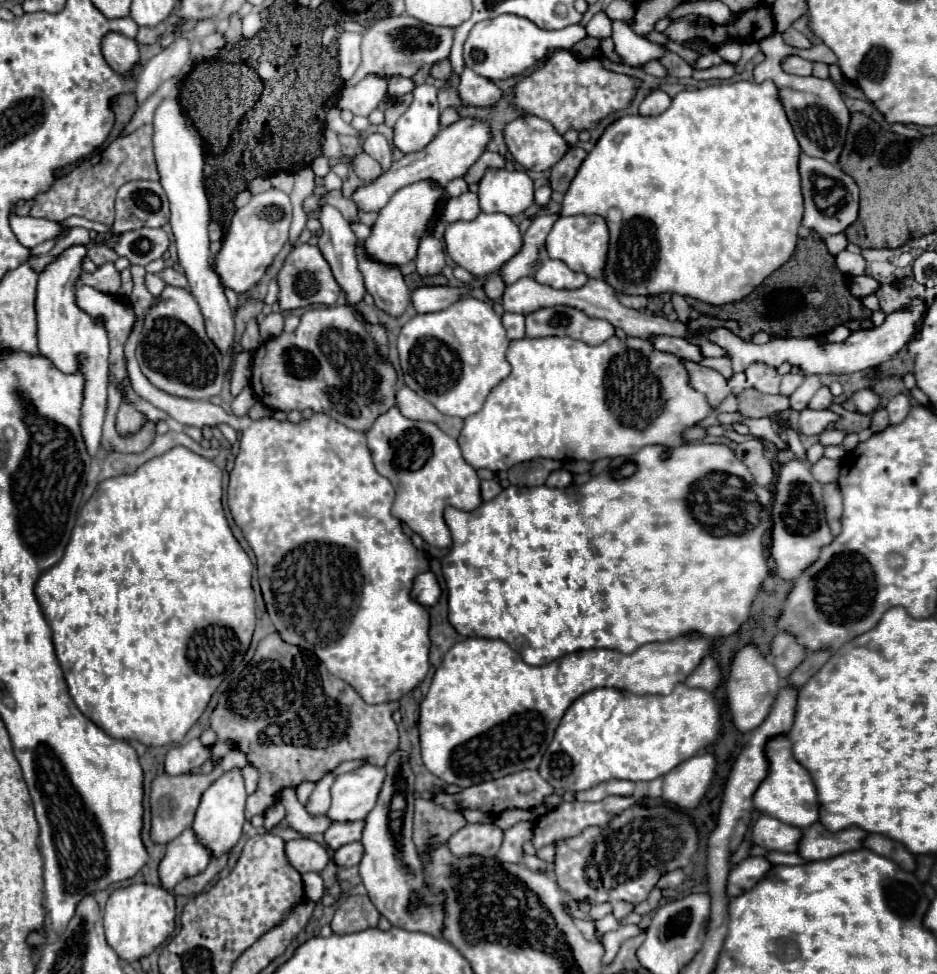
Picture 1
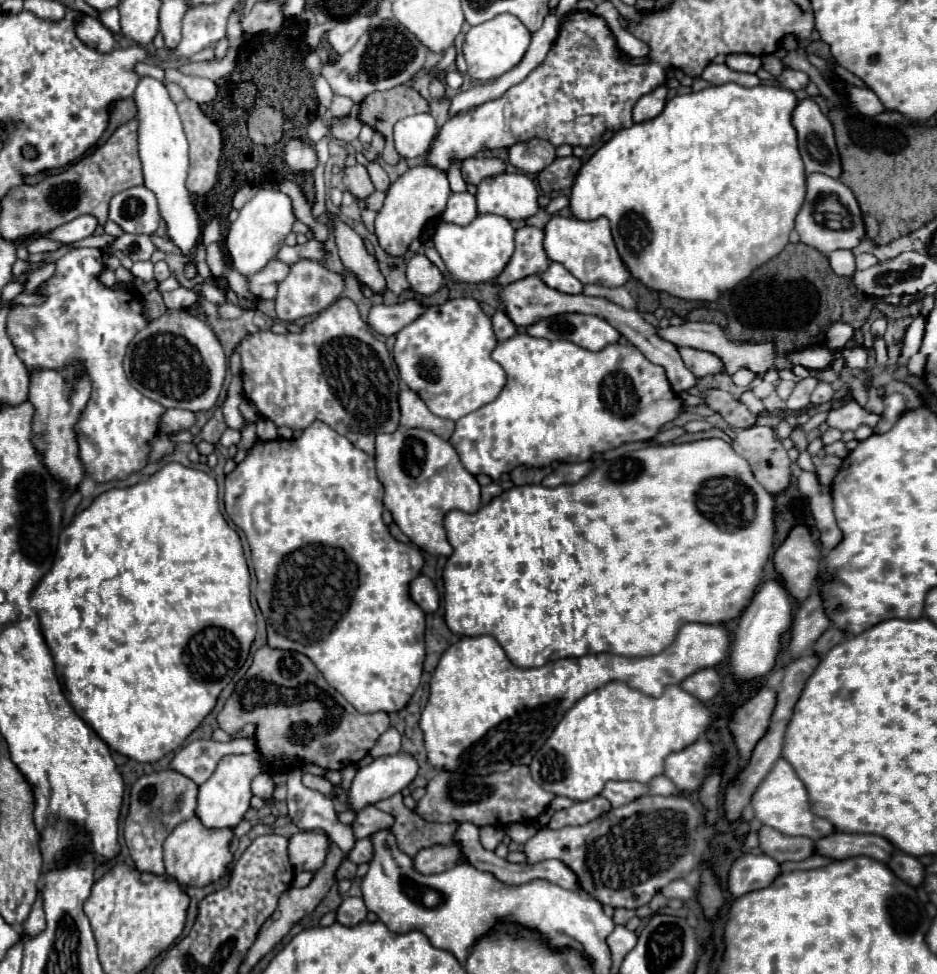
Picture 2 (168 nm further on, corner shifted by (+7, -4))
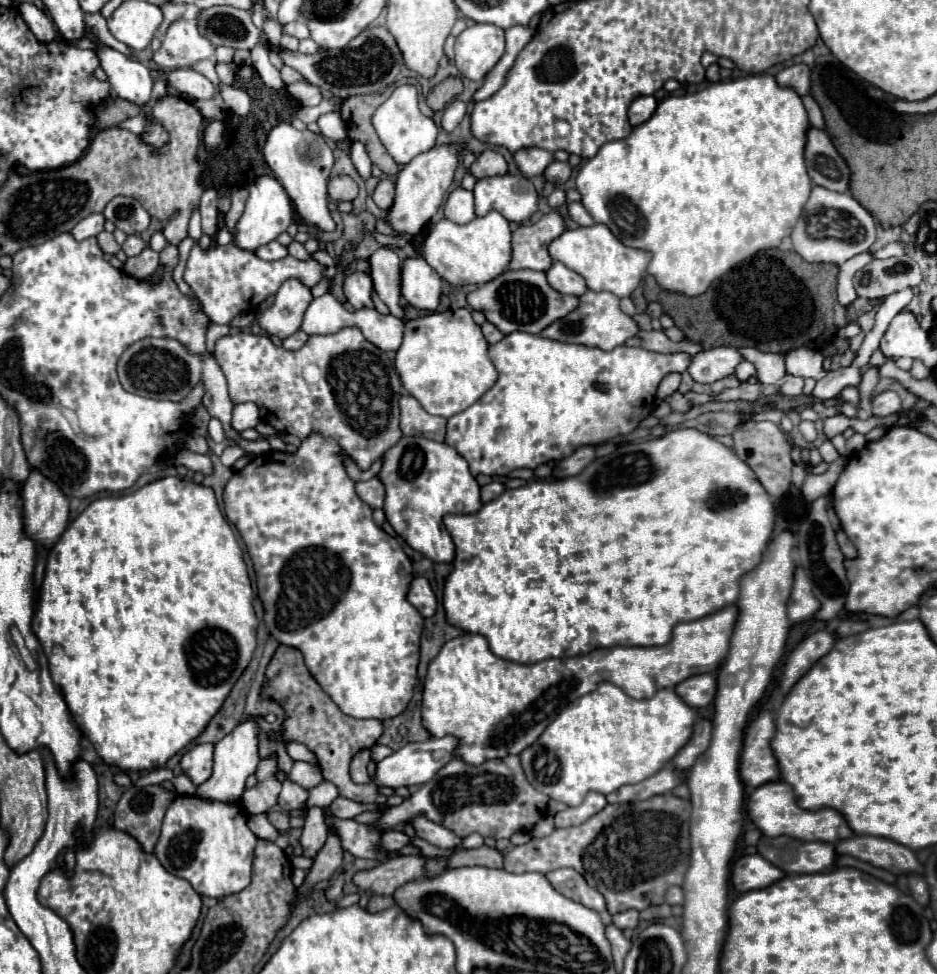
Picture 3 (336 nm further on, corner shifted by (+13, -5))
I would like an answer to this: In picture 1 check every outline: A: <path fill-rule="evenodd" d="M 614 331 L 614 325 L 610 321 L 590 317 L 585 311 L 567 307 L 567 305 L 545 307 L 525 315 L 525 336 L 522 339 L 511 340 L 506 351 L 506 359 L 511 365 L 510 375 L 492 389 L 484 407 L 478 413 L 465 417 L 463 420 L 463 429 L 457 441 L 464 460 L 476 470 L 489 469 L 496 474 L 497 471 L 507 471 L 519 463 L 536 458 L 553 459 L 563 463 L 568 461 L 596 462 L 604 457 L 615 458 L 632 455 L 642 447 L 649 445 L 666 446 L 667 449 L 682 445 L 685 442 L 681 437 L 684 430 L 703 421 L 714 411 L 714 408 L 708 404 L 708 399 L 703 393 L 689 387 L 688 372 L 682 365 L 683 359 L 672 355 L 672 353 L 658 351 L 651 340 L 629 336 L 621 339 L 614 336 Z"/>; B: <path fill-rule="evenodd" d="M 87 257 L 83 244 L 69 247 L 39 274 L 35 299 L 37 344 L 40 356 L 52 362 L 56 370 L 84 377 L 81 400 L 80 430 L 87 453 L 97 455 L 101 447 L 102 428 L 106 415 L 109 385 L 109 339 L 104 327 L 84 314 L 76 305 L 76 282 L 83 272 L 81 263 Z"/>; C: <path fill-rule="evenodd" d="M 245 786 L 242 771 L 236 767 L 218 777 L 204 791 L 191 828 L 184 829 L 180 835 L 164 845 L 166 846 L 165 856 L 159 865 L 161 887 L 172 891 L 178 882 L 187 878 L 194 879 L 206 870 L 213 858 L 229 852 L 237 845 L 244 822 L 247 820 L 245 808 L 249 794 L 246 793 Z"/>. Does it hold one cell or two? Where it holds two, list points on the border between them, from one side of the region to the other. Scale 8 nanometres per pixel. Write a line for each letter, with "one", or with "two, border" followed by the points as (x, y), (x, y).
A: two, border (525, 336), (571, 336), (592, 345), (599, 344), (613, 336)
B: one
C: two, border (191, 827), (198, 839), (211, 851), (213, 857)

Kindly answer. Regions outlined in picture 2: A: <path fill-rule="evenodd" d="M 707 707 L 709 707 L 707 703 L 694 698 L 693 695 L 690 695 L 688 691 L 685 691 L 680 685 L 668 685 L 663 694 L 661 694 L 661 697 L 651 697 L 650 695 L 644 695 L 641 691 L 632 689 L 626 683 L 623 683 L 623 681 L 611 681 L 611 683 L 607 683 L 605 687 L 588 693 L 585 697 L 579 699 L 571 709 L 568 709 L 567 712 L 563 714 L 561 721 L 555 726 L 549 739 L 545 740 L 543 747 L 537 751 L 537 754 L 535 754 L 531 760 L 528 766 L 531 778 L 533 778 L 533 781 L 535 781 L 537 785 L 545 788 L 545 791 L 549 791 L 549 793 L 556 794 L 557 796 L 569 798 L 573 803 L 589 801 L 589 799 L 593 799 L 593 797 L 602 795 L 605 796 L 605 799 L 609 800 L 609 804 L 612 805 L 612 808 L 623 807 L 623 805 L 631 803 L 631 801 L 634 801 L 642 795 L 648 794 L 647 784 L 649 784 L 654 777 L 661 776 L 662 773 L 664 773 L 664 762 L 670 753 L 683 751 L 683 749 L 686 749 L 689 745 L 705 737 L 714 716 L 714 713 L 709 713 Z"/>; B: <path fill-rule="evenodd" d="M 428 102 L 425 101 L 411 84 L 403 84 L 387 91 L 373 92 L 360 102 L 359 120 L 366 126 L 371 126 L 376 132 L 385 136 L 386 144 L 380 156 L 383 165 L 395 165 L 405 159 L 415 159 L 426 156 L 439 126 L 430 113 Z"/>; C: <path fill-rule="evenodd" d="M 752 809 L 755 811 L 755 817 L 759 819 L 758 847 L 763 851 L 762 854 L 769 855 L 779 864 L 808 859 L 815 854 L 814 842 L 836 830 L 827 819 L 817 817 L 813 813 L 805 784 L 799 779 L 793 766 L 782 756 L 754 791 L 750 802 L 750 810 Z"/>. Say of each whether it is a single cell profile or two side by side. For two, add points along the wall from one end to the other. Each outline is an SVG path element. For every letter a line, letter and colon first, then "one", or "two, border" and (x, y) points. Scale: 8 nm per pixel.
A: two, border (646, 784), (636, 780), (612, 779), (604, 786), (600, 794)
B: two, border (429, 112), (409, 114), (402, 117), (393, 126), (394, 149), (402, 159)
C: two, border (759, 825), (771, 826), (783, 834), (807, 836), (813, 842)

